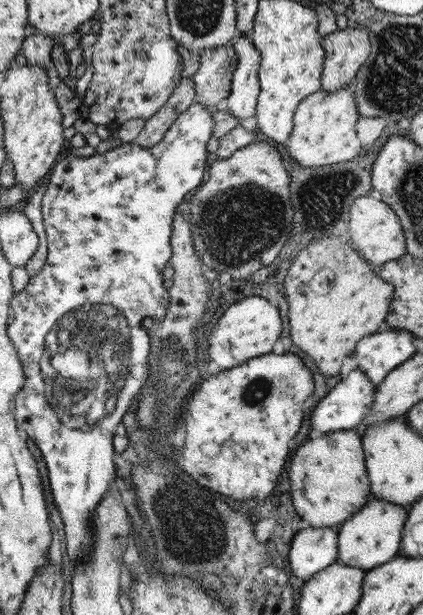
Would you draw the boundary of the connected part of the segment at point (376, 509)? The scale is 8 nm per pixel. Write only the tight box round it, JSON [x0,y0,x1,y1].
[337,497,407,569]

